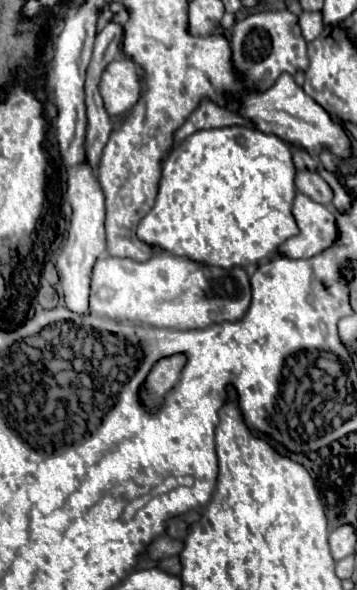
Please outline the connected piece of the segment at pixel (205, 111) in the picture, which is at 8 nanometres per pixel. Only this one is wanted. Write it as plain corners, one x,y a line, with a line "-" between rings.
203,100
199,104
199,108
187,118
187,122
175,132
175,142
185,140
189,134
197,132
197,130
205,130
205,128
219,128
219,126
253,126
253,122
225,110
219,108
217,104

